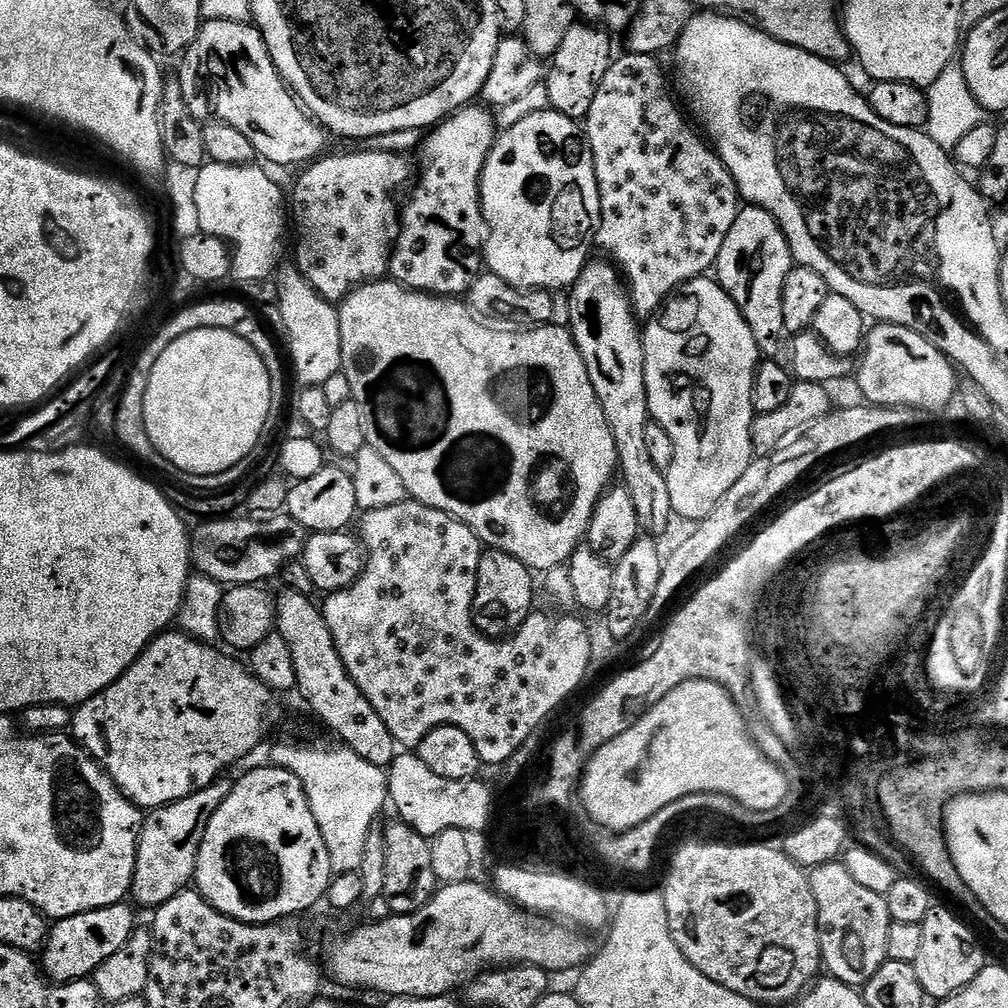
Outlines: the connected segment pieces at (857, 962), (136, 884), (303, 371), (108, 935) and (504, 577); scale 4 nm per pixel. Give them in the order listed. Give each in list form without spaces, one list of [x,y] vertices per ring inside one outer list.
[[[842,862],[816,866],[811,869],[810,879],[820,919],[820,955],[823,967],[831,979],[841,980],[842,983],[857,990],[863,989],[864,984],[870,982],[874,974],[878,974],[878,970],[888,959],[886,934],[890,934],[892,925],[892,915],[888,912],[888,901],[885,897],[874,894],[874,890],[866,890],[866,886],[860,885]]]
[[[218,779],[202,790],[191,792],[189,796],[178,802],[151,809],[143,817],[130,893],[131,899],[137,905],[140,903],[144,908],[155,910],[161,904],[170,902],[174,894],[185,891],[193,883],[198,850],[206,834],[206,826],[210,826],[210,818],[214,818],[214,810],[218,810],[218,806],[226,802],[232,785],[231,779]]]
[[[295,263],[286,264],[275,273],[274,281],[276,280],[276,300],[280,303],[280,324],[288,335],[287,355],[290,357],[290,368],[294,373],[295,383],[297,380],[304,388],[318,388],[324,385],[326,378],[334,378],[334,374],[342,371],[340,313],[335,303],[321,298],[306,282]]]
[[[121,902],[55,921],[42,949],[42,971],[49,981],[69,984],[71,980],[87,980],[96,973],[98,966],[102,966],[102,962],[106,962],[106,958],[110,958],[110,954],[122,950],[130,934],[138,927],[131,907],[131,903]]]
[[[488,550],[481,555],[476,575],[476,597],[472,611],[476,627],[486,636],[493,638],[511,637],[526,622],[532,605],[533,569],[527,568],[521,560],[505,552]]]

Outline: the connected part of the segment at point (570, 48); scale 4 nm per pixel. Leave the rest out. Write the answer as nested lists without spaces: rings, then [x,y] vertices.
[[[577,22],[570,30],[566,30],[566,38],[562,38],[562,46],[554,57],[556,65],[549,67],[546,72],[551,111],[577,122],[587,117],[590,106],[594,106],[594,94],[598,94],[598,86],[602,78],[606,78],[606,70],[614,59],[611,39],[611,35],[597,30],[587,22]]]

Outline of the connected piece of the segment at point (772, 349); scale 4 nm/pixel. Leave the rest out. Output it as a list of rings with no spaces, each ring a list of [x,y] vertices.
[[[755,206],[741,207],[734,218],[734,226],[730,226],[730,234],[726,234],[726,242],[722,242],[714,276],[728,297],[736,303],[742,318],[746,318],[761,353],[768,358],[779,357],[780,343],[786,339],[782,290],[793,267],[788,240],[775,218]]]

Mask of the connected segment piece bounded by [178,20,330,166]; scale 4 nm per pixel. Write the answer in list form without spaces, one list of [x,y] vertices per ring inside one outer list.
[[[209,20],[201,27],[183,60],[184,69],[178,81],[182,98],[194,119],[238,130],[238,134],[250,138],[250,146],[254,146],[261,161],[308,166],[325,155],[329,133],[292,95],[274,66],[259,28],[251,23]]]

